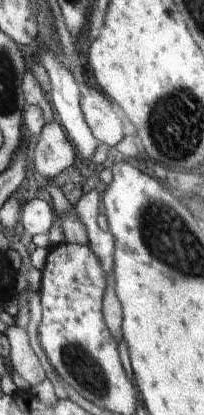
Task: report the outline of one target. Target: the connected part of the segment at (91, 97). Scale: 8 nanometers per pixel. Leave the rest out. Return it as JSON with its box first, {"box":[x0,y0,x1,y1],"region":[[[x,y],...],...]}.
{"box":[80,88,124,146],"region":[[[92,88],[80,100],[84,122],[88,124],[92,136],[98,140],[98,144],[116,146],[124,138],[122,136],[122,120],[118,118],[118,114],[112,112],[110,104],[112,102],[102,92],[96,92]]]}

